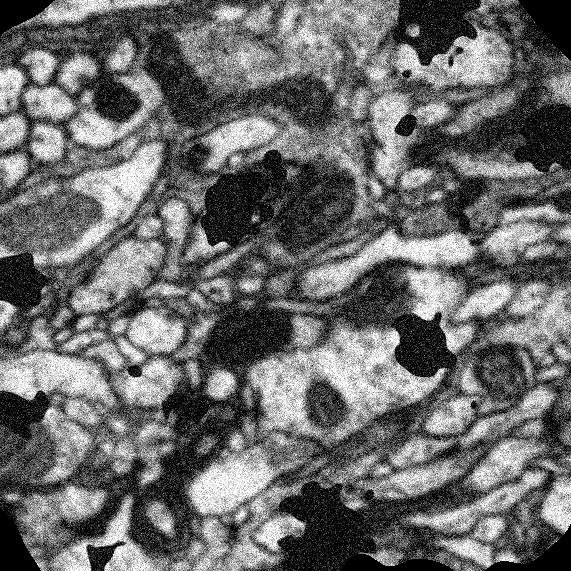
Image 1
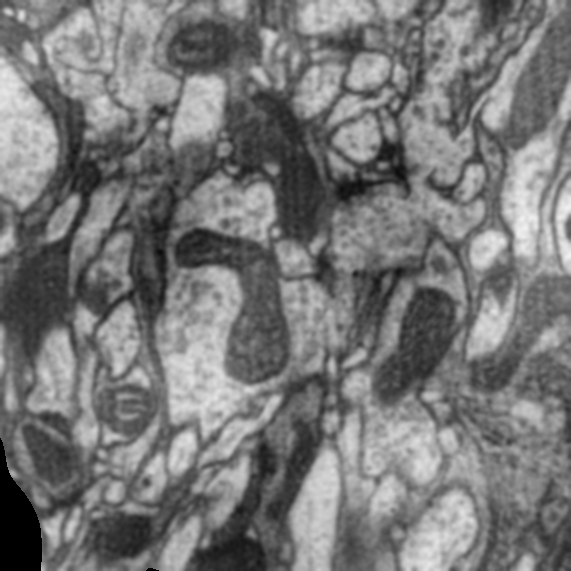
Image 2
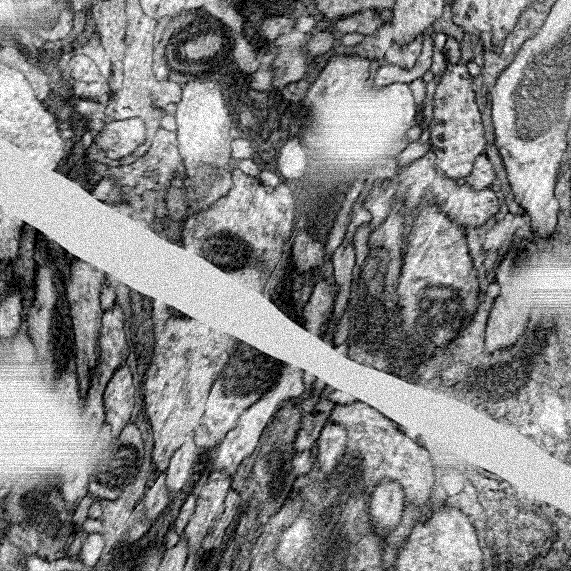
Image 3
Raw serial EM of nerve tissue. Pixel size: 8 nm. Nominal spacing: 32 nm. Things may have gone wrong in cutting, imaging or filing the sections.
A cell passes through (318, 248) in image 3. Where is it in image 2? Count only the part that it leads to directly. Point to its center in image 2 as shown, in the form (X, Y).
(293, 255)

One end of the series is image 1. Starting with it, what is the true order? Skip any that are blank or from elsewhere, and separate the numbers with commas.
1, 3, 2

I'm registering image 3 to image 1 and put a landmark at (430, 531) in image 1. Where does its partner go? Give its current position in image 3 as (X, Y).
(30, 295)

